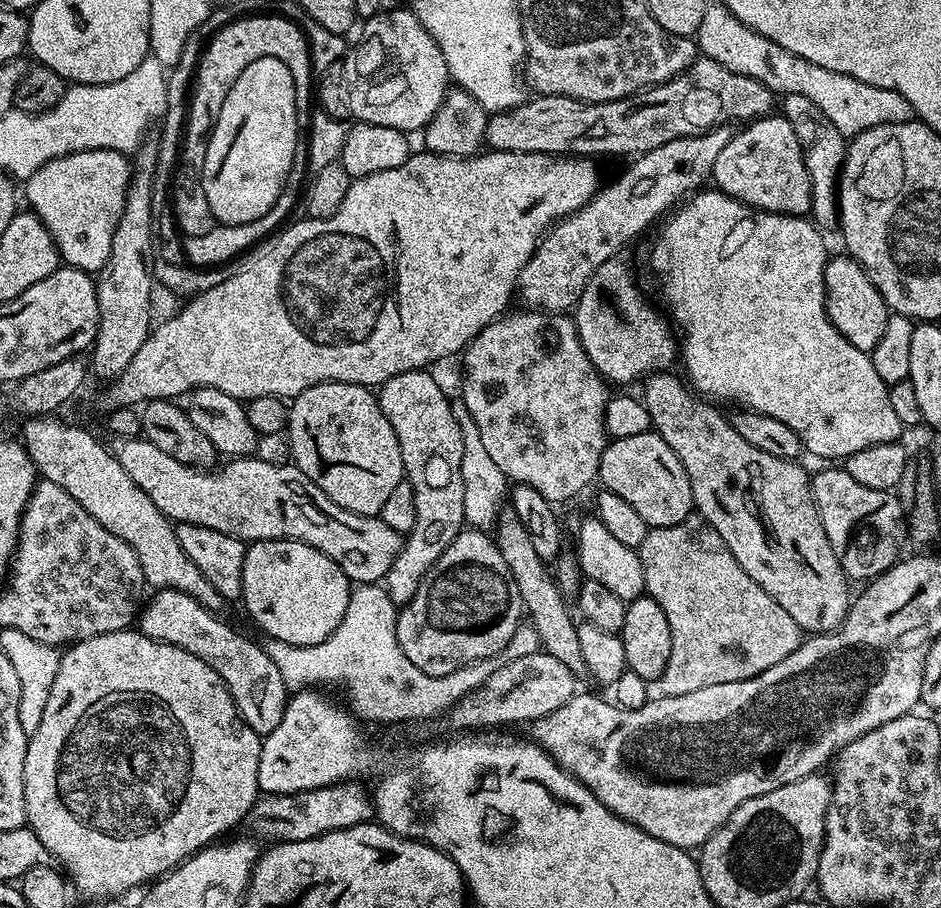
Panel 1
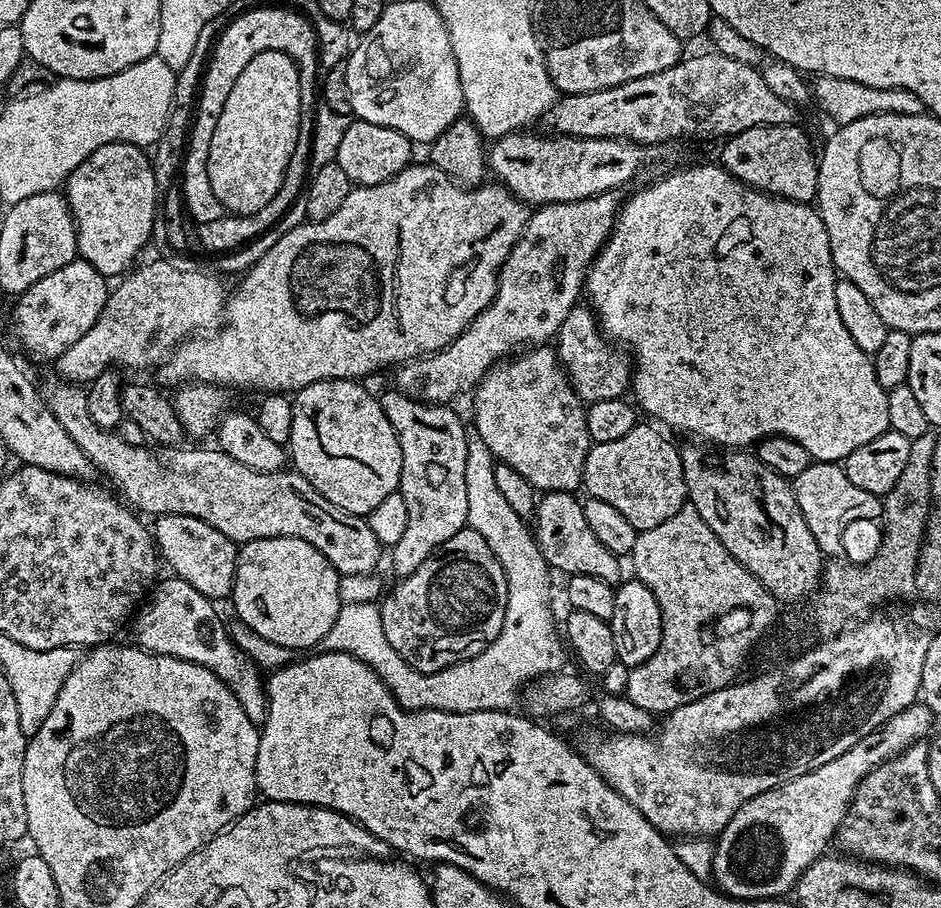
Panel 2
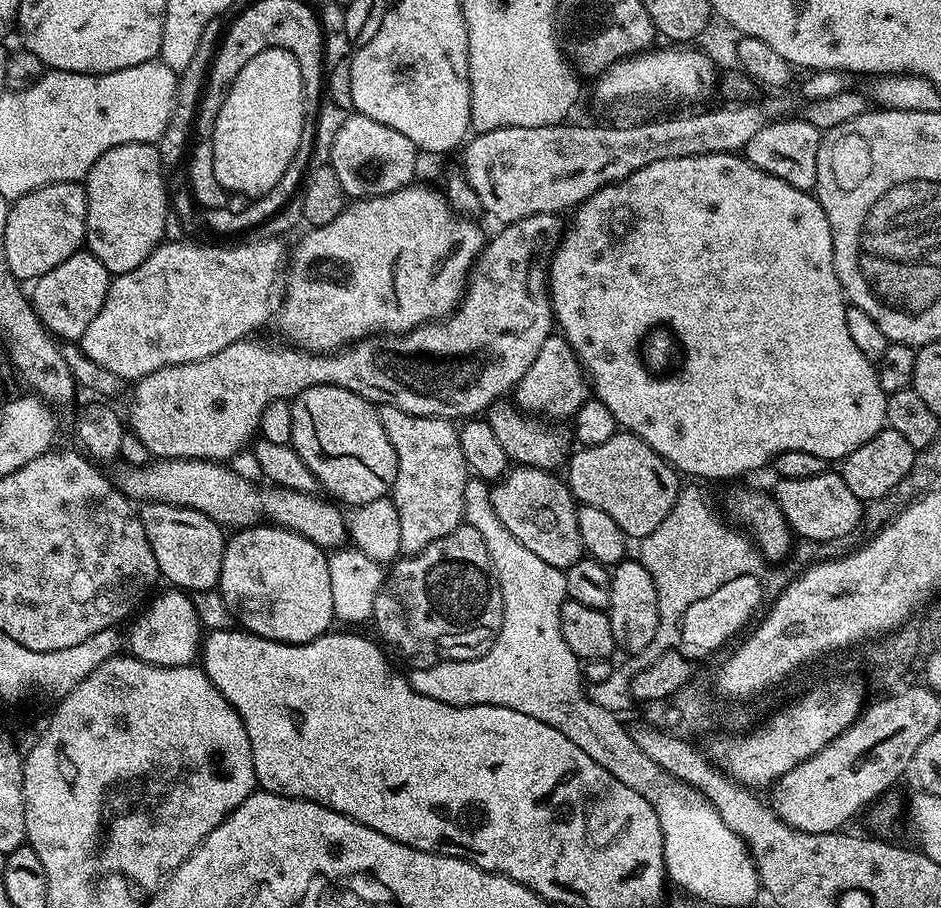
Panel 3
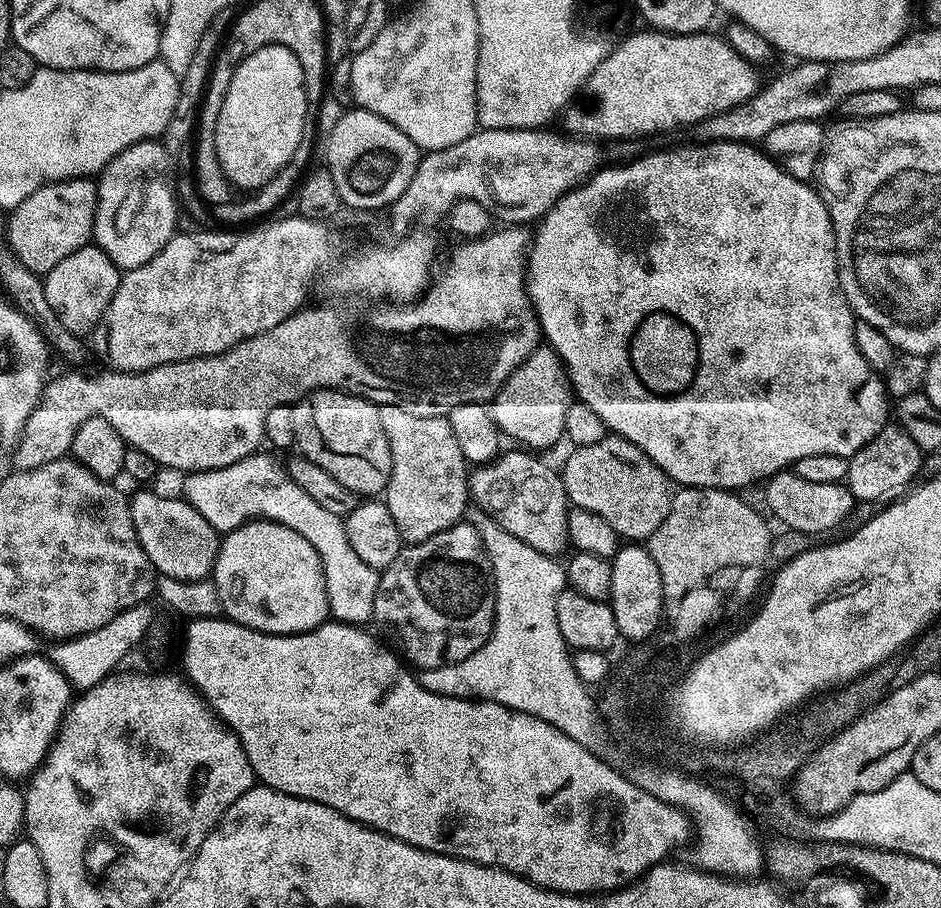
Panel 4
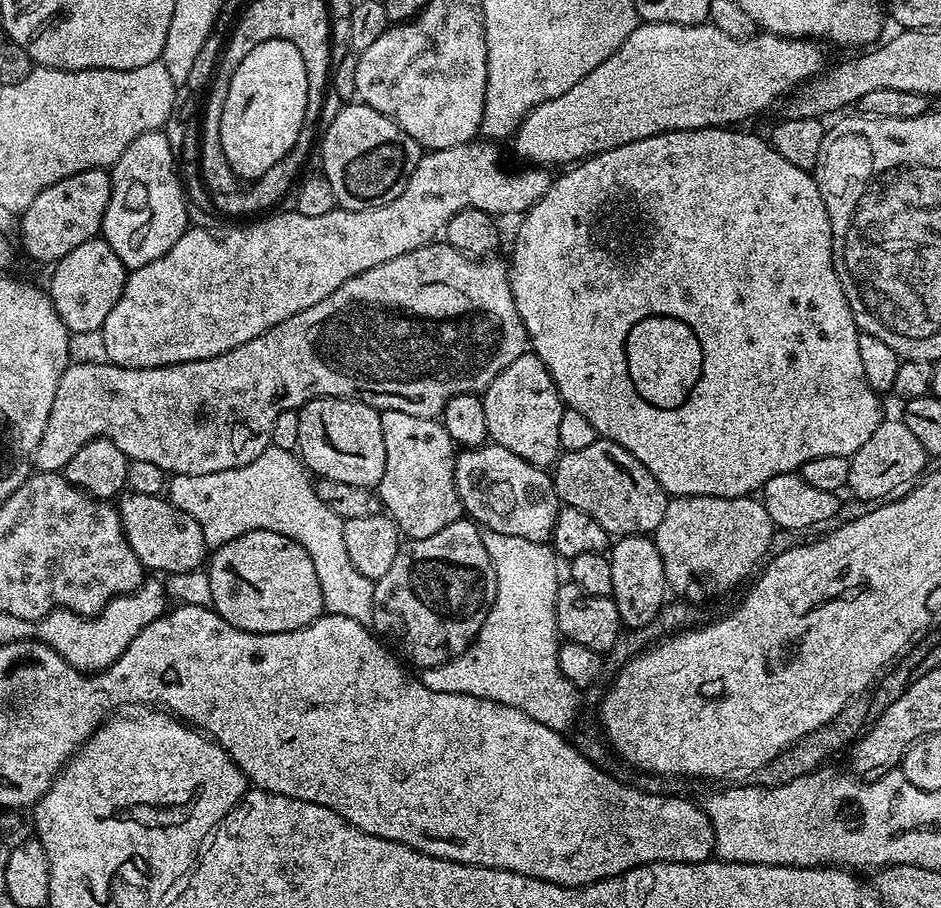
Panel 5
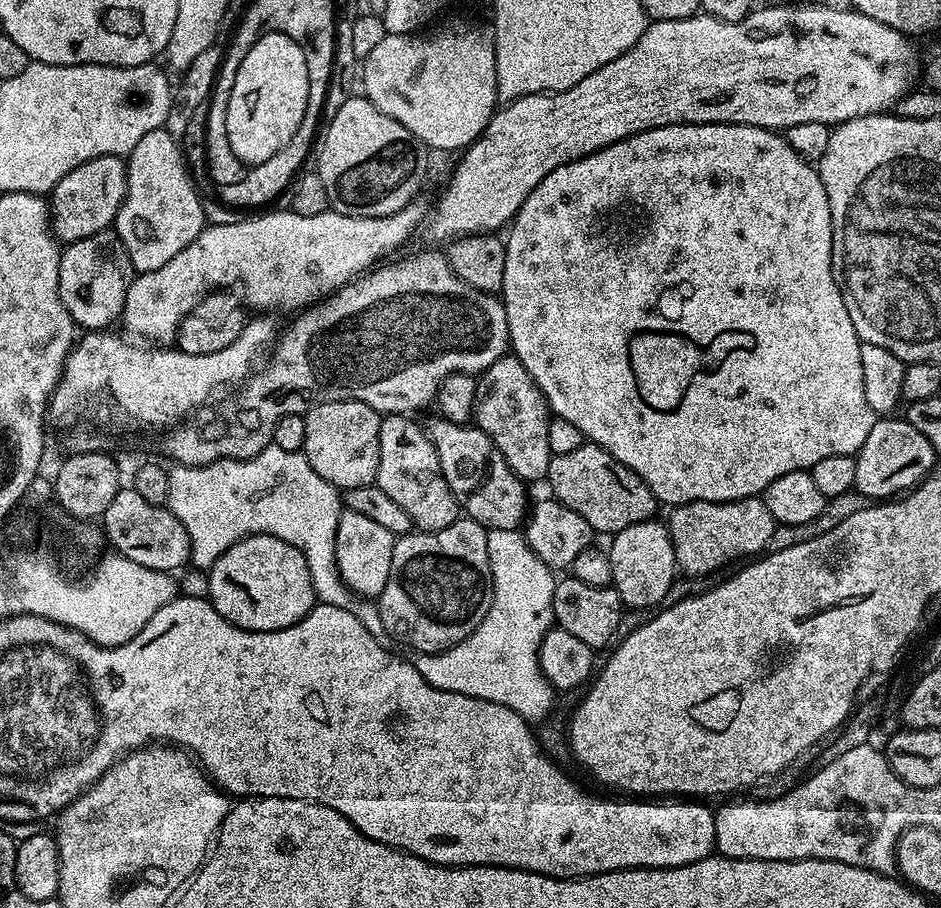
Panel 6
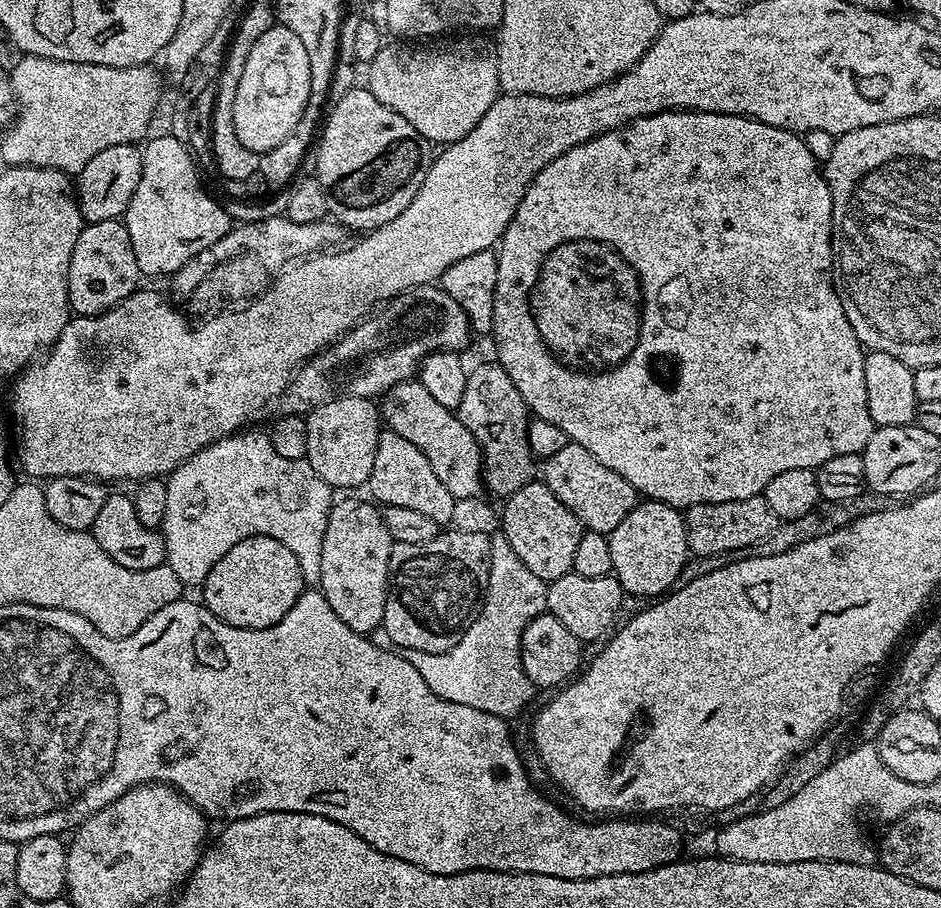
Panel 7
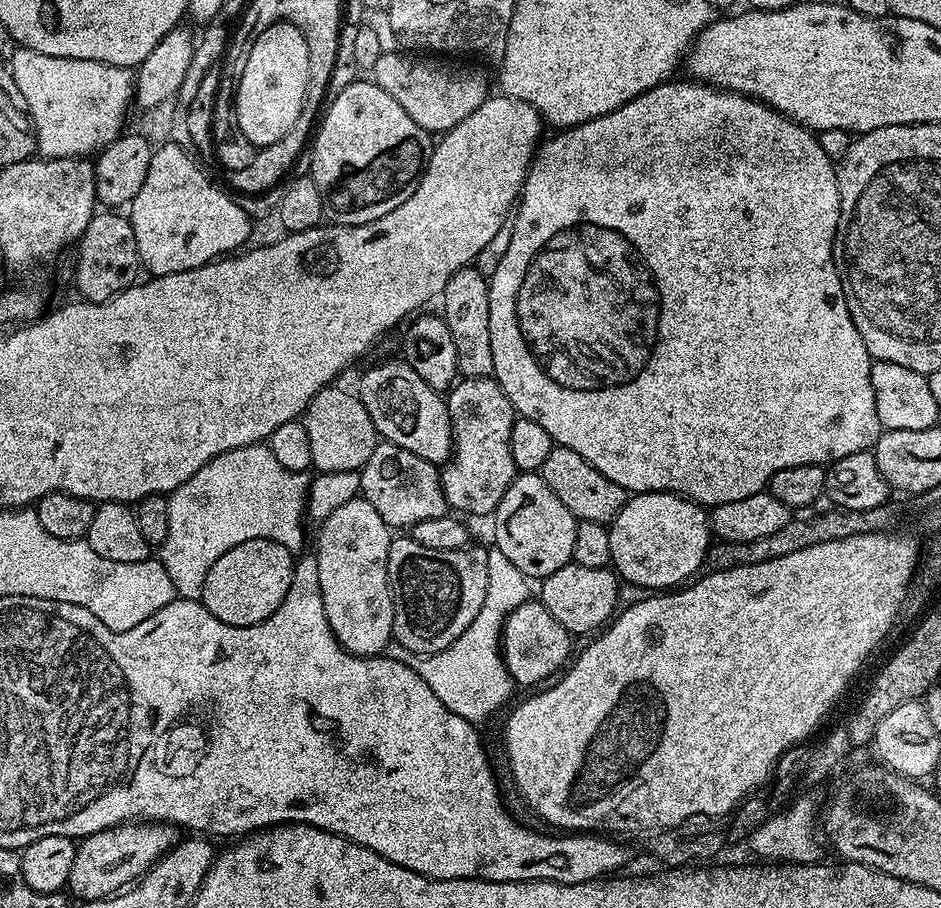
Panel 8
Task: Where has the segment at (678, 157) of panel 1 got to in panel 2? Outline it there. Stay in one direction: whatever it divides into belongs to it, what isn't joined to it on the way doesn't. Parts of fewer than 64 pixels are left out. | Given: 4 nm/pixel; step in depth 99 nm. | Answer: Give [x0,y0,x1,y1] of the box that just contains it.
[395,190,622,406]

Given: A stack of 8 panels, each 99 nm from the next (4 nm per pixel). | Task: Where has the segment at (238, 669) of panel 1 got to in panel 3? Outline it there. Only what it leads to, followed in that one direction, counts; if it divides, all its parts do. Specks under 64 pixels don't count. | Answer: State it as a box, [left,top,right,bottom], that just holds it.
[126,588,202,668]

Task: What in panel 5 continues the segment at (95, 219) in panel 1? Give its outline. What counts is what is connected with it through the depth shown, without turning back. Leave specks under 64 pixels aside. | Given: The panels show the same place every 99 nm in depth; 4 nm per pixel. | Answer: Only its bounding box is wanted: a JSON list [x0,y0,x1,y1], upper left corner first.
[102,130,189,269]

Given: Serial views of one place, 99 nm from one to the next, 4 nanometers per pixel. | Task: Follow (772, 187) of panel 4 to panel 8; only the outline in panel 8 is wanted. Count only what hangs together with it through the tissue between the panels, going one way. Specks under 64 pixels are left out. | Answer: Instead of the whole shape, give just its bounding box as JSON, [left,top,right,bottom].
[488,79,882,506]

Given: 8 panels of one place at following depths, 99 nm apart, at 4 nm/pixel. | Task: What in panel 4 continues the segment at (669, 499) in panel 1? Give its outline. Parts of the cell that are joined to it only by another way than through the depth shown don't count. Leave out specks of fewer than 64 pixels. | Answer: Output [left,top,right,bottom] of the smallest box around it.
[562,434,674,542]

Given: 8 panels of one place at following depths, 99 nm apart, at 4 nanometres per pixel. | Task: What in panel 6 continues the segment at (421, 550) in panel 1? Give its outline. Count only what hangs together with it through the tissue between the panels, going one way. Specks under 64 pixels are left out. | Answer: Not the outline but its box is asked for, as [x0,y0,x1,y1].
[374,414,461,532]

